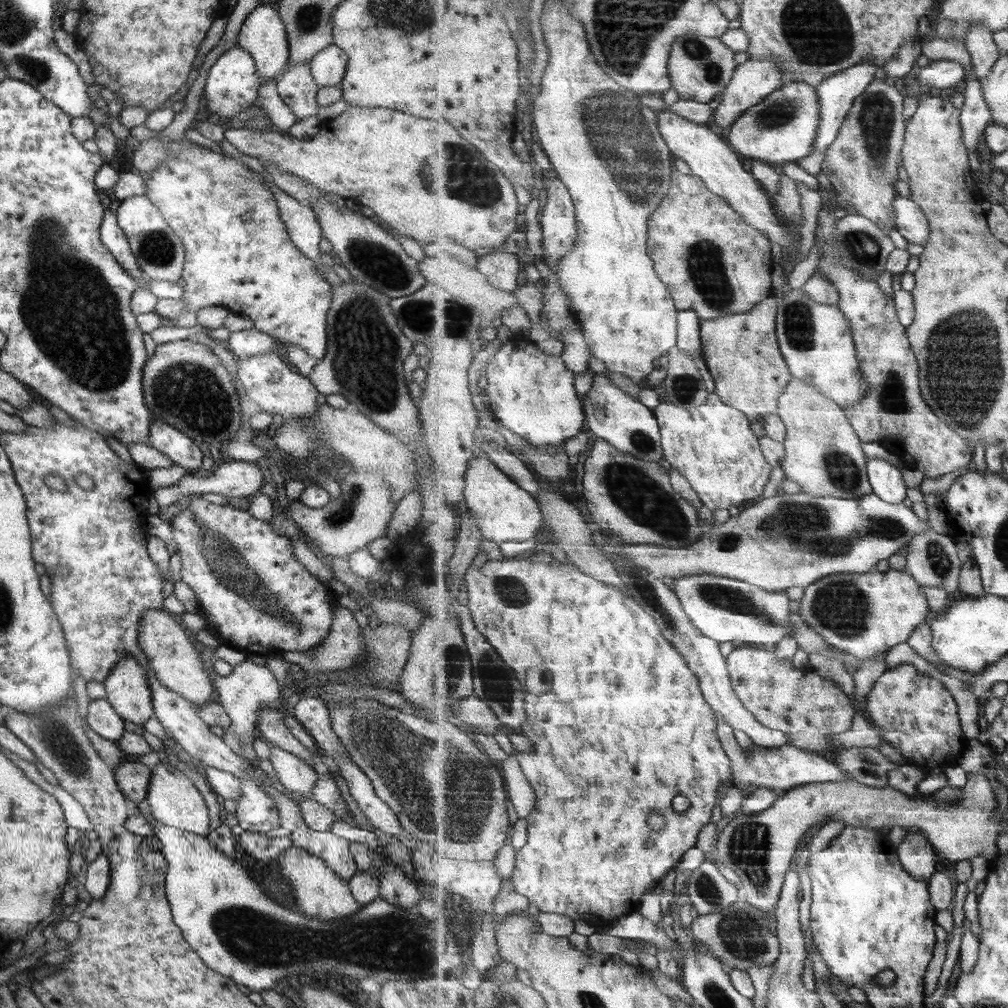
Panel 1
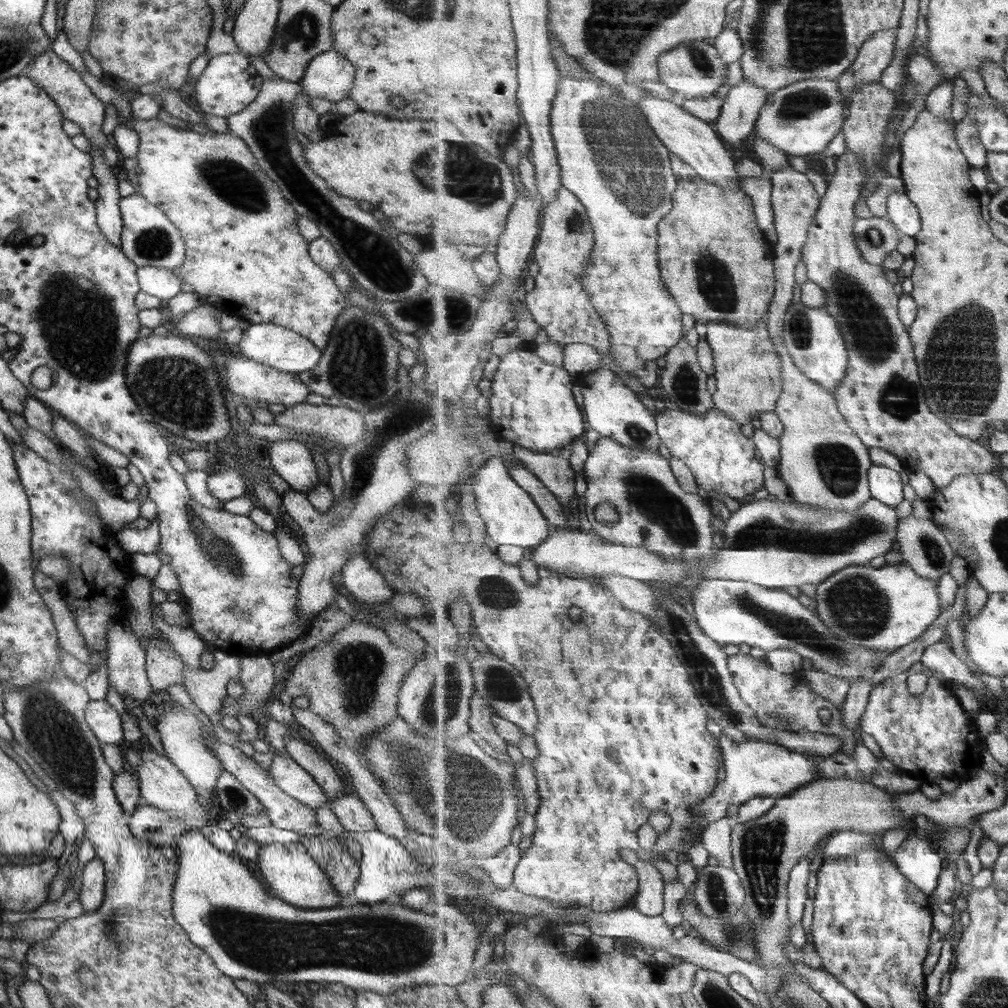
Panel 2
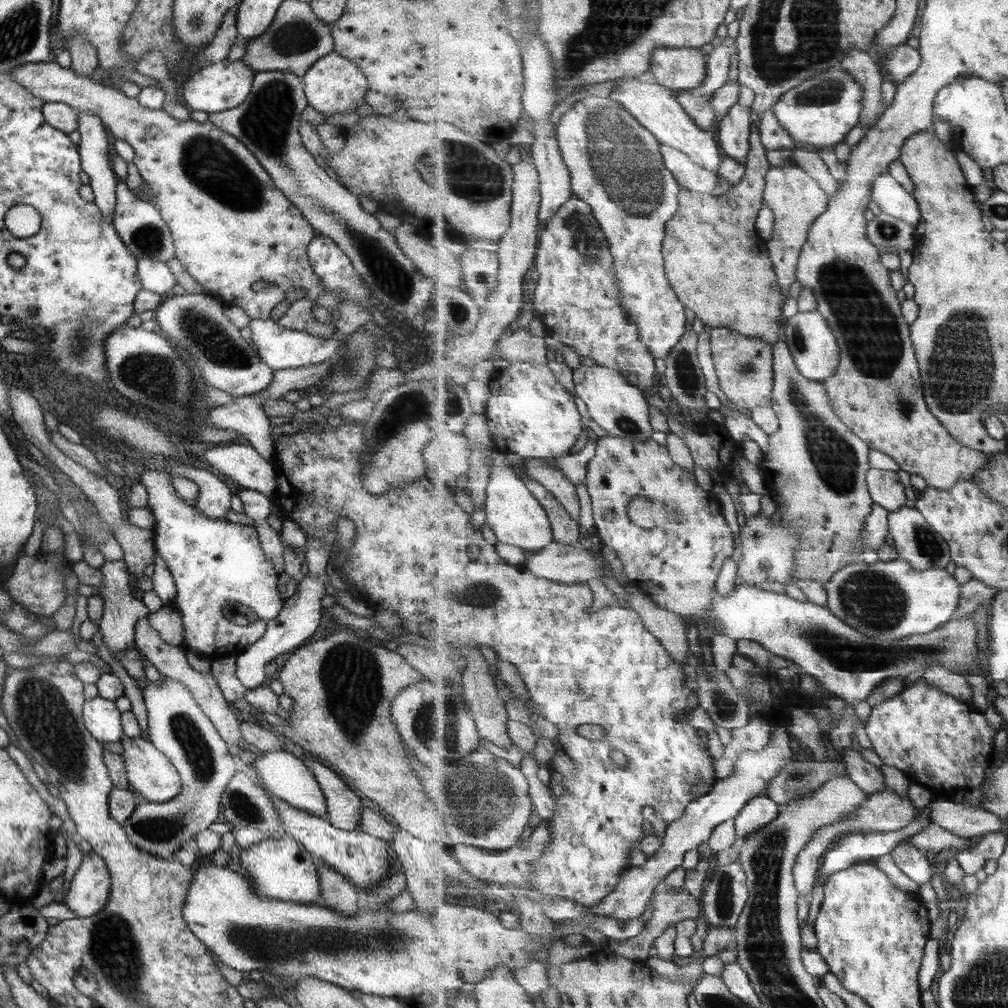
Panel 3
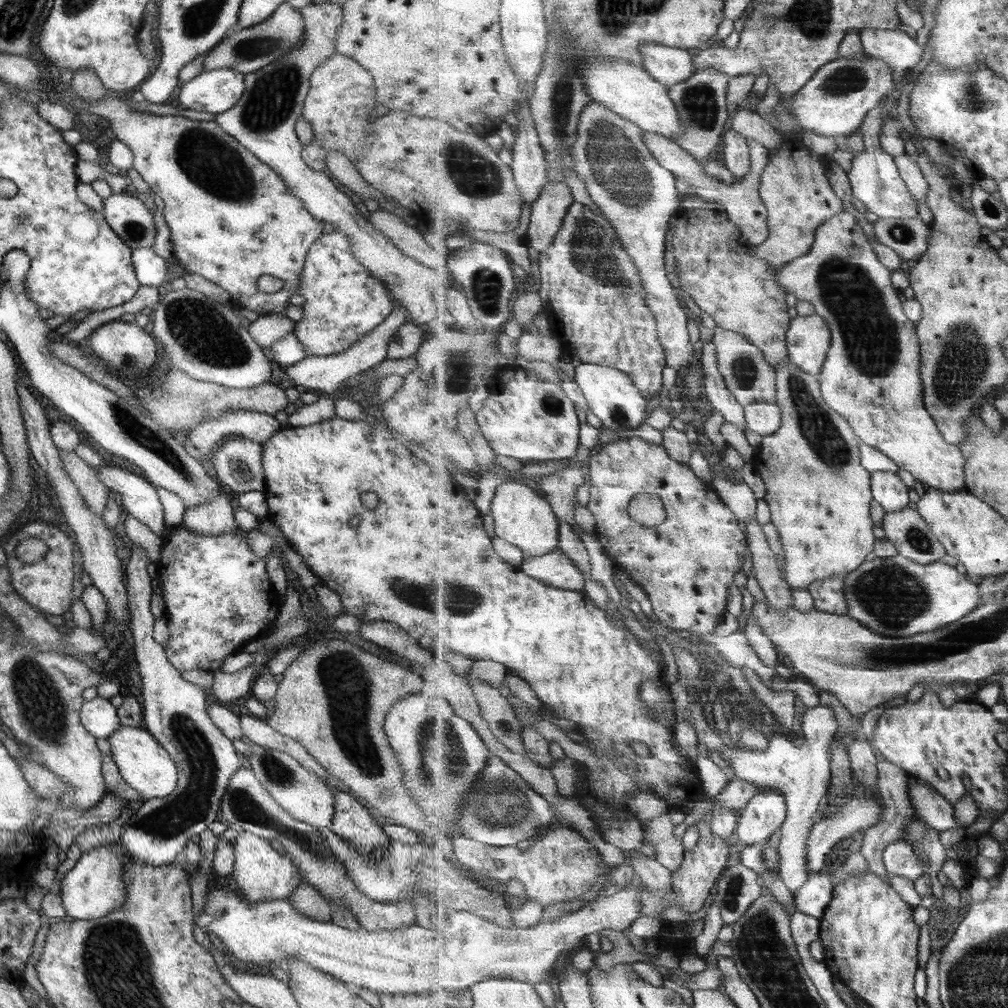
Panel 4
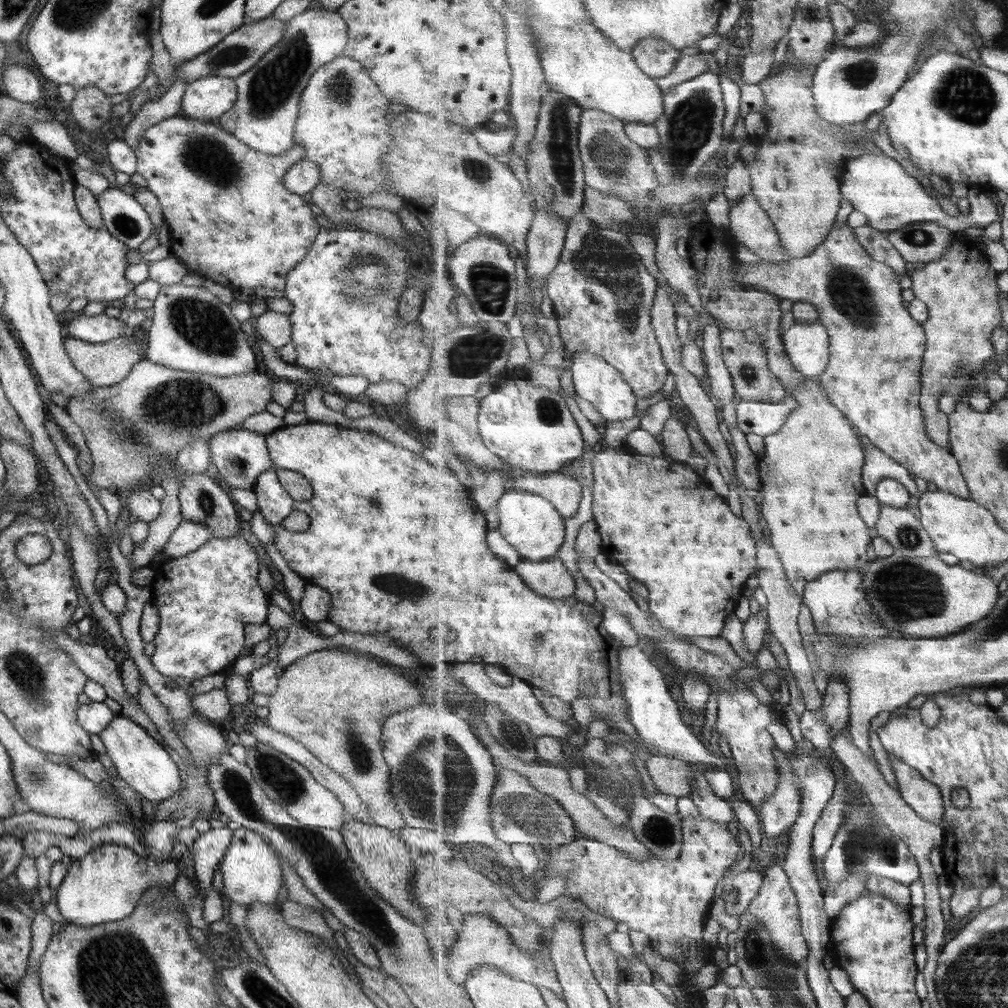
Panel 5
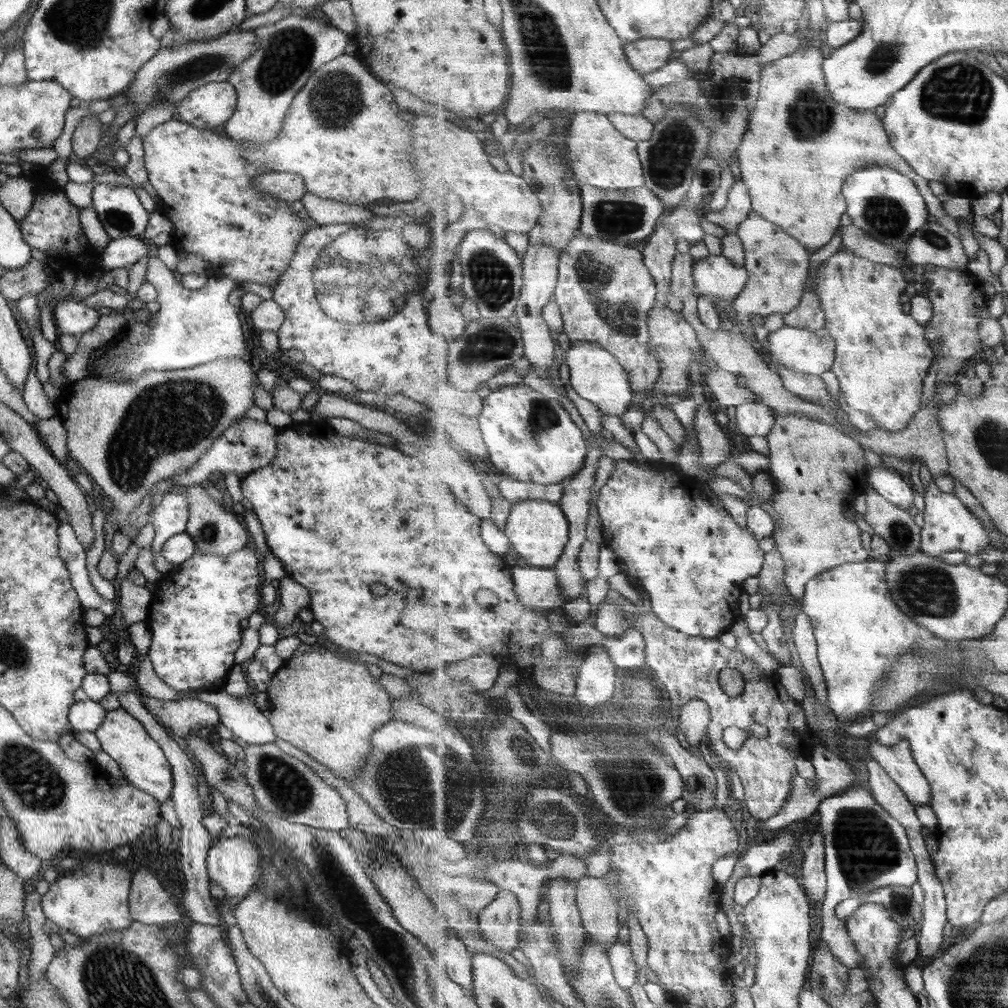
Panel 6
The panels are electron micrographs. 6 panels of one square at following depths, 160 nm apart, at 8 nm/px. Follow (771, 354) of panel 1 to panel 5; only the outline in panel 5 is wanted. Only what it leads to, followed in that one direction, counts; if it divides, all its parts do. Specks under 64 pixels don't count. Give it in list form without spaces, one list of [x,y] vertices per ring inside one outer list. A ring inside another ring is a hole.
[[[724,328],[722,330],[722,353],[726,365],[732,374],[737,396],[743,401],[757,401],[779,404],[788,396],[788,389],[773,374],[768,365],[768,352],[760,342],[748,342],[743,331]]]

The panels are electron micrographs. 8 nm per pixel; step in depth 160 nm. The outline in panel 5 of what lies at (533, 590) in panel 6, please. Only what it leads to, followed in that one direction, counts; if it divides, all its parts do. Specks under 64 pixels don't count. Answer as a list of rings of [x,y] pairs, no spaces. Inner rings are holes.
[[[557,556],[545,562],[523,560],[515,569],[541,596],[561,600],[575,594],[575,578]]]

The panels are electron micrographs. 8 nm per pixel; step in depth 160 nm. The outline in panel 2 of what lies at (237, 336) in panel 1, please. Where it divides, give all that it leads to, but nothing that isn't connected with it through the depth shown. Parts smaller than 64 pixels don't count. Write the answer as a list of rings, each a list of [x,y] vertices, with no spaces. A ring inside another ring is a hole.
[[[270,323],[250,324],[249,328],[243,331],[238,347],[245,358],[291,375],[315,368],[322,355],[321,350],[314,347],[309,340],[300,334]]]

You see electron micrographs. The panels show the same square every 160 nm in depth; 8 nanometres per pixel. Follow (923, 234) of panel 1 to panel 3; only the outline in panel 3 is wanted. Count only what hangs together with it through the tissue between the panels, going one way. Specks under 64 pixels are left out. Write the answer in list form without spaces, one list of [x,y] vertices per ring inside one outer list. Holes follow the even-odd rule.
[[[885,173],[873,184],[873,202],[882,213],[903,220],[914,227],[922,220],[920,205],[915,196],[911,196],[893,176]]]

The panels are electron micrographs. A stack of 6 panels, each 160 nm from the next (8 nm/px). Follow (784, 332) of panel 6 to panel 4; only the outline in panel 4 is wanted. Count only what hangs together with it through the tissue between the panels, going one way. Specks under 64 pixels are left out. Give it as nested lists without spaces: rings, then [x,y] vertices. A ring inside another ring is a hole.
[[[817,314],[800,316],[790,322],[786,335],[788,358],[812,376],[818,376],[832,347],[832,329]]]

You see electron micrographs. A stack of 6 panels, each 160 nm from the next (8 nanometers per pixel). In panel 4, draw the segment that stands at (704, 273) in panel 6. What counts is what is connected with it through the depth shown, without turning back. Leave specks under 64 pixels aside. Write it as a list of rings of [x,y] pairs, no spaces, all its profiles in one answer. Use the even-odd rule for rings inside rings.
[[[849,213],[831,217],[817,229],[816,244],[813,244],[812,251],[785,264],[776,275],[787,294],[794,294],[798,300],[812,302],[816,314],[823,317],[832,329],[832,347],[817,377],[824,399],[849,421],[862,440],[862,445],[875,447],[928,488],[945,492],[963,490],[966,486],[968,458],[965,458],[959,446],[944,439],[936,419],[923,400],[922,358],[916,324],[905,315],[902,291],[891,282],[893,270],[877,257],[857,218]]]

